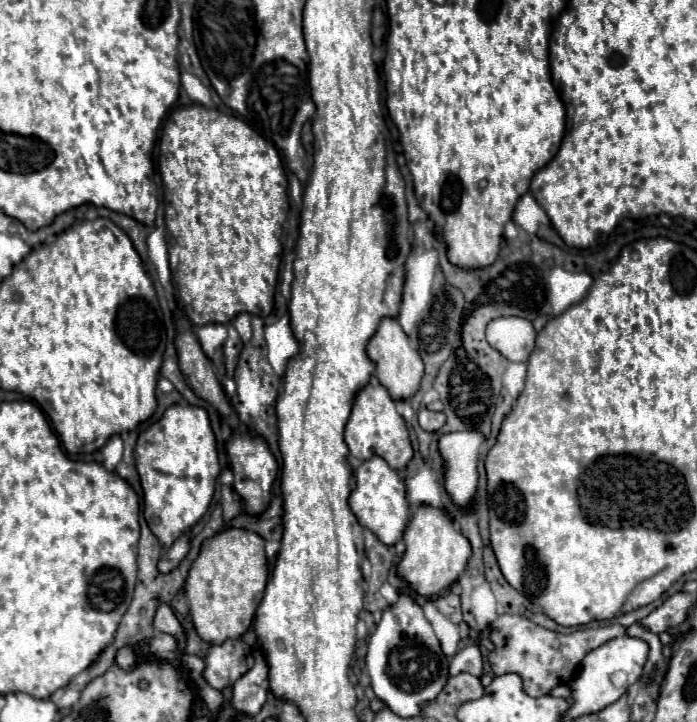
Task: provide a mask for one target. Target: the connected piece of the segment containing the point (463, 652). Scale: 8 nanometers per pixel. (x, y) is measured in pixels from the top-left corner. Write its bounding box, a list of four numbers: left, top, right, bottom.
[450,644,482,676]

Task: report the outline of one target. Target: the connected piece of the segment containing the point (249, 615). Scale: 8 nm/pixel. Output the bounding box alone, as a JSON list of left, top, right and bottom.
[184,528,270,644]

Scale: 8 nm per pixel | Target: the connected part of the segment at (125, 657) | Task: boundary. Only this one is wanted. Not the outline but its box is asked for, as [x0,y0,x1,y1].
[116,646,138,668]

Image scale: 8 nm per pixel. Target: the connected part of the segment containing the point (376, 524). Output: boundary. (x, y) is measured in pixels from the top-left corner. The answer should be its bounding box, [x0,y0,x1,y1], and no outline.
[348,456,410,546]

